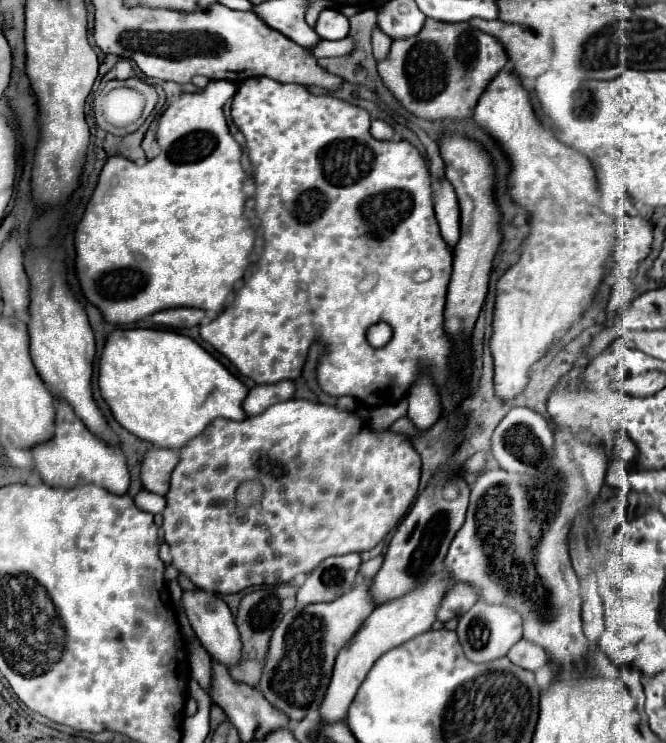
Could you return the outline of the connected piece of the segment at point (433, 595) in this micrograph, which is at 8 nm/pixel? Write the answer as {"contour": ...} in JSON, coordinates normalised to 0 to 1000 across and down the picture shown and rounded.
{"contour":[[[656,770],[632,791],[623,791],[620,797],[614,797],[611,802],[602,802],[596,808],[584,808],[575,816],[566,816],[554,826],[554,832],[542,840],[542,845],[527,859],[527,864],[518,867],[518,872],[512,872],[512,878],[506,880],[506,888],[500,896],[500,910],[497,910],[494,926],[488,931],[488,942],[482,945],[482,953],[479,953],[482,969],[488,969],[491,974],[500,974],[500,972],[509,972],[521,964],[524,948],[530,945],[539,923],[545,921],[548,910],[554,907],[554,902],[560,899],[566,886],[572,886],[587,872],[596,872],[596,869],[608,867],[611,861],[641,851],[647,845],[647,840],[653,837],[656,816],[674,789],[677,789],[674,778],[668,773]]]}

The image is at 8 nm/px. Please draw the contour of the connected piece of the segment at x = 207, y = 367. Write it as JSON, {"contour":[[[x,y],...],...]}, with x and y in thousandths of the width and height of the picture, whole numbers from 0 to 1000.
{"contour":[[[170,444],[152,474],[146,514],[173,565],[236,603],[275,603],[329,560],[341,565],[368,563],[362,555],[362,541],[371,533],[365,514],[293,458],[257,444]]]}

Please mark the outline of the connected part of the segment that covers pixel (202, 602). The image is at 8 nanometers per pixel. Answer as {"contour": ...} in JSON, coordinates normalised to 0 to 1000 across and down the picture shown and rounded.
{"contour":[[[299,791],[296,794],[275,794],[272,813],[275,813],[275,821],[284,832],[290,851],[296,853],[296,859],[302,861],[308,875],[317,880],[317,886],[323,886],[326,891],[341,894],[341,896],[356,894],[359,880],[362,880],[362,859],[359,859],[359,851],[350,837],[344,816],[332,805],[326,805],[323,799],[314,799]]]}

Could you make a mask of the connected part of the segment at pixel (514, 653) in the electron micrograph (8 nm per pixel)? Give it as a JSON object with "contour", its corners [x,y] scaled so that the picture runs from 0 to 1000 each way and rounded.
{"contour":[[[779,861],[779,864],[764,875],[761,886],[764,886],[770,894],[776,894],[776,896],[782,896],[782,899],[788,899],[788,902],[797,902],[797,904],[809,902],[809,899],[818,896],[821,888],[824,888],[821,880],[818,880],[806,867],[797,867],[797,864],[791,864],[791,861]]]}

